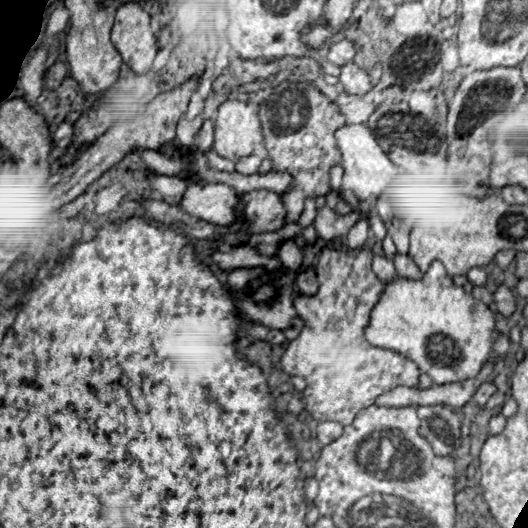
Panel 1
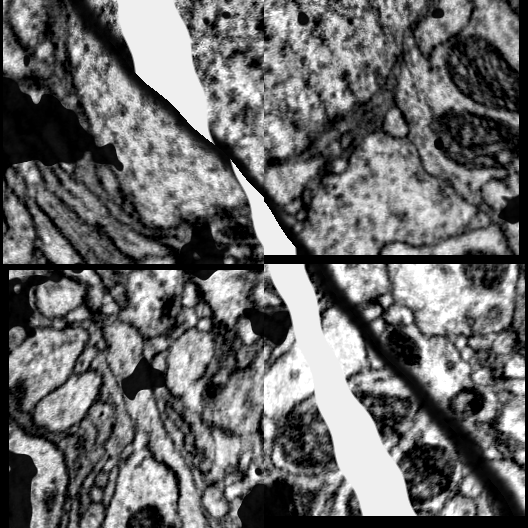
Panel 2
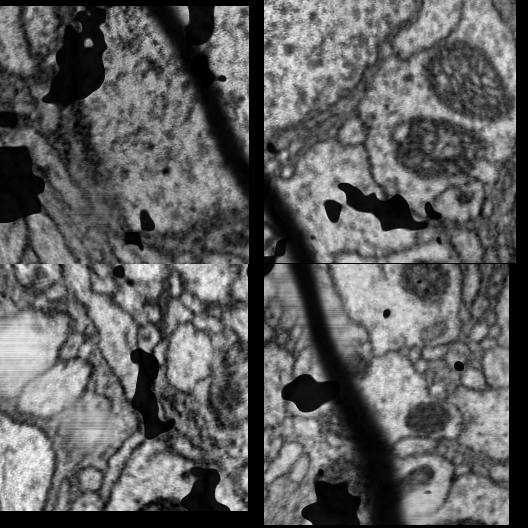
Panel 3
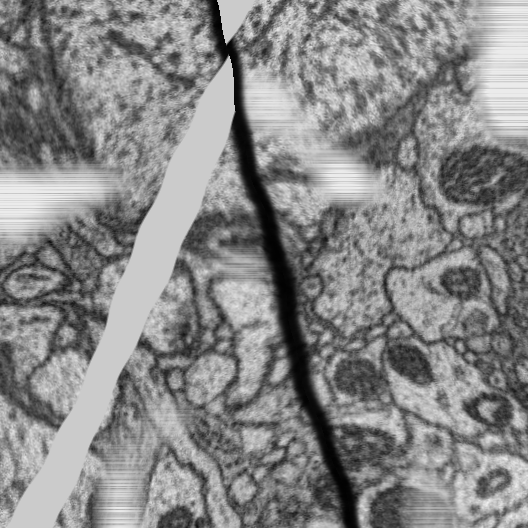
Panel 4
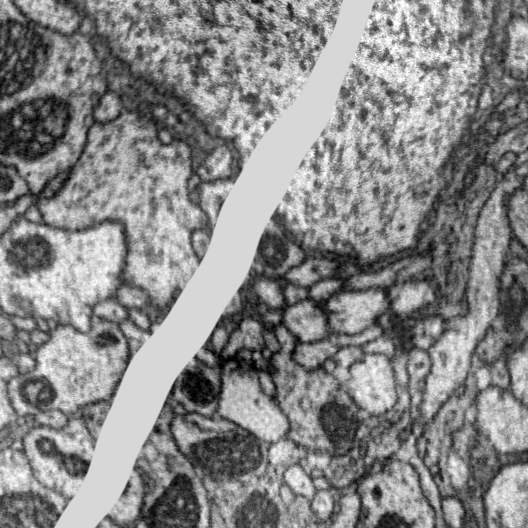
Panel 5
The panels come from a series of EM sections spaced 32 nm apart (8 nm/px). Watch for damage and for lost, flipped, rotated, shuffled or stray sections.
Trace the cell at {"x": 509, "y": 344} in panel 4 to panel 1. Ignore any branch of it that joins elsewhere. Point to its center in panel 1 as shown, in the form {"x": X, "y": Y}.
{"x": 506, "y": 302}

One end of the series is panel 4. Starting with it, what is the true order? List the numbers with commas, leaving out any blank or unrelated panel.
4, 2, 3, 5, 1

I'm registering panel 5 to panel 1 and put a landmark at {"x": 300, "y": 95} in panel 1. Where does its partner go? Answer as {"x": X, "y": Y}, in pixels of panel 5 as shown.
{"x": 334, "y": 444}

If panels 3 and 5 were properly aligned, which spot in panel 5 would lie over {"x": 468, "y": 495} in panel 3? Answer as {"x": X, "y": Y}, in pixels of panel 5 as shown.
{"x": 13, "y": 470}

